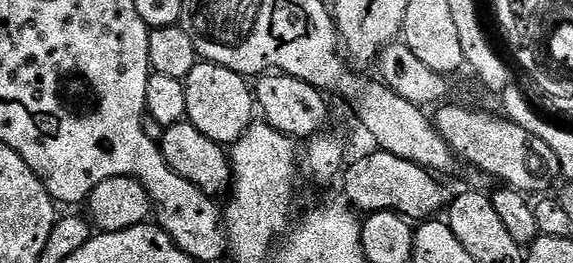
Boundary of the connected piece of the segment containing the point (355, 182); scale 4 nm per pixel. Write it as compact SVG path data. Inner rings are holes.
M375 149L372 152L368 159L357 160L341 175L343 195L356 212L398 211L408 220L427 221L434 216L431 215L434 211L444 210L443 187L435 180L438 178L428 168L418 167L415 163L405 161L388 151Z

